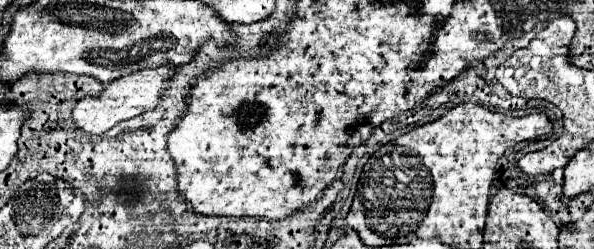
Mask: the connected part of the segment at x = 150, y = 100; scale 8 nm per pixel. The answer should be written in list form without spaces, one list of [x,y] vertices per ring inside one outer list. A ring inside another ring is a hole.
[[[159,66],[159,68],[143,68],[137,72],[131,72],[123,78],[111,80],[105,84],[105,88],[99,96],[85,96],[85,98],[77,100],[77,104],[73,108],[73,122],[85,134],[103,134],[105,130],[113,128],[117,122],[133,118],[149,108],[155,108],[157,96],[161,94],[165,80],[169,80],[173,74],[175,74],[175,68]]]

